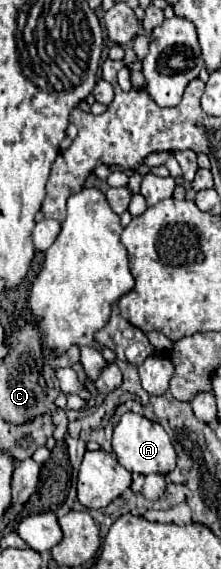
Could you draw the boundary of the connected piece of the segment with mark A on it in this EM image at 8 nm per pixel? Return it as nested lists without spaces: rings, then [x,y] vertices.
[[[125,413],[119,423],[113,429],[113,453],[117,457],[117,461],[131,473],[139,473],[139,475],[149,475],[149,473],[169,473],[175,469],[175,449],[171,445],[171,439],[167,435],[167,431],[159,425],[149,421],[143,415],[137,413]]]

